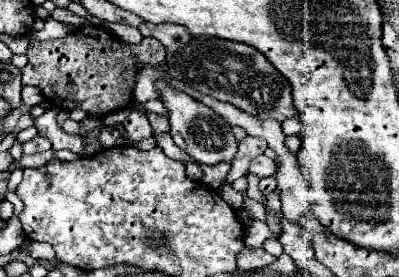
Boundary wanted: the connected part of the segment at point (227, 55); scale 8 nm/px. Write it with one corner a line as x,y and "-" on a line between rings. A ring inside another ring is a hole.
141,23
139,31
145,37
155,37
167,47
169,75
205,95
231,103
259,119
285,121
297,117
297,109
291,97
291,83
269,63
269,59
257,49
217,37
193,37
185,27
173,23

